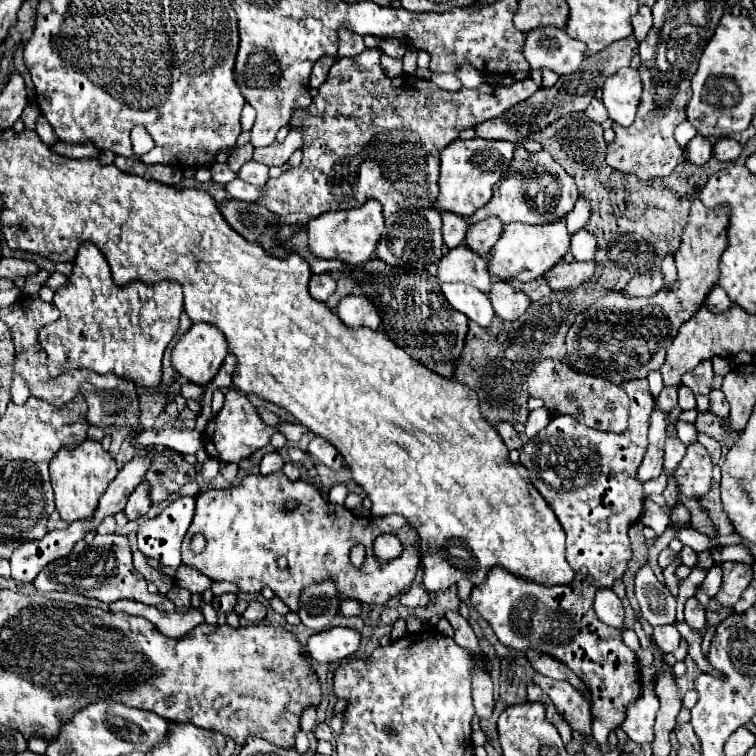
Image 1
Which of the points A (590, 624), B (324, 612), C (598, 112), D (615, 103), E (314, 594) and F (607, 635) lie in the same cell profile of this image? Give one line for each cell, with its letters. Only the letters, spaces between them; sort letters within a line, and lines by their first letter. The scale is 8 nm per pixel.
A F
B E
C
D

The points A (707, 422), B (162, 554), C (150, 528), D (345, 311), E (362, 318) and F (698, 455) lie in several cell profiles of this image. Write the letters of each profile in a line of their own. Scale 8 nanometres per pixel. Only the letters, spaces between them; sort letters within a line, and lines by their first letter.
A
B C
D E
F

